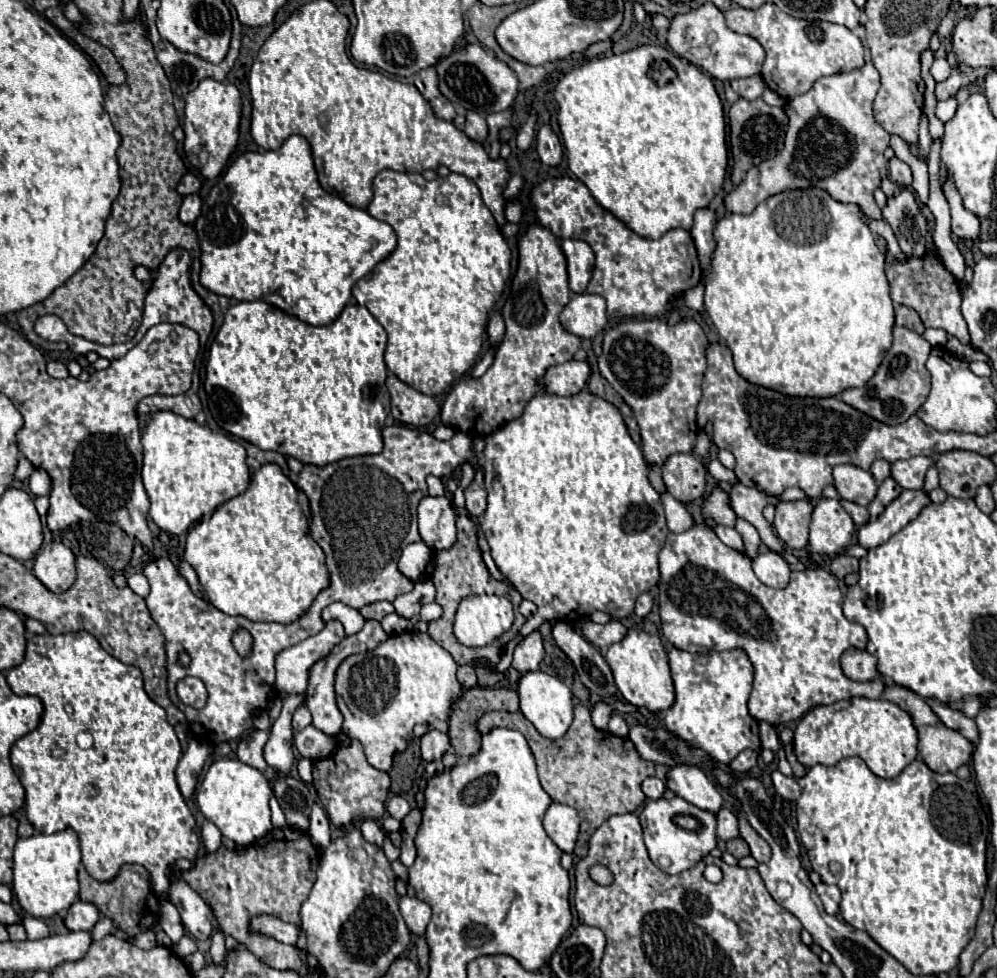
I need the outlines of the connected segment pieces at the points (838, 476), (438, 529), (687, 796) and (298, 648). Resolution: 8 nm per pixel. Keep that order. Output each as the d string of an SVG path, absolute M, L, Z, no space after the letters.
M842 464L832 472L834 488L838 490L842 500L850 500L862 506L868 506L876 496L876 480L870 472L862 468L854 468L852 464Z
M422 498L418 506L418 532L434 552L448 550L456 542L456 512L448 498Z
M690 766L670 768L666 784L676 796L684 798L686 802L694 804L700 810L718 814L718 810L722 808L724 800L720 792L700 768L690 768Z
M330 620L322 632L310 636L276 654L276 688L280 696L306 692L310 668L328 656L328 652L340 644L344 628L338 620Z

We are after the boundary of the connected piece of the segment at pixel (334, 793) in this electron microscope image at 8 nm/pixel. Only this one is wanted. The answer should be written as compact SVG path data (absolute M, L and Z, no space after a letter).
M352 740L350 746L338 748L332 756L318 760L314 770L314 788L318 790L318 802L328 812L328 818L336 826L346 826L354 818L378 820L384 814L390 776L368 764L362 744Z

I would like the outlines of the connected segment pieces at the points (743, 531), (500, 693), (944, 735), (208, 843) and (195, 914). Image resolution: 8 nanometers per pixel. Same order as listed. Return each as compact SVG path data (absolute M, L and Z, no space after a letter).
M740 518L740 520L736 522L736 530L740 532L740 536L742 536L742 540L744 540L744 552L746 552L750 558L754 558L756 552L758 552L758 546L762 544L756 528L754 528L750 522L746 522L746 520Z
M468 688L458 696L458 706L450 714L448 738L456 756L474 756L478 752L480 734L476 720L482 712L508 710L518 712L518 692L506 688Z
M886 680L886 686L884 686L884 692L882 692L882 698L884 700L890 700L894 704L898 704L900 708L904 708L912 720L914 720L914 726L918 730L918 736L920 736L920 742L918 742L918 752L920 752L920 758L928 764L930 770L938 772L938 774L946 774L946 772L956 772L960 766L968 764L970 758L972 758L972 752L974 752L974 744L970 740L966 740L960 732L956 730L950 730L946 728L938 716L934 714L934 710L928 706L928 702L924 698L920 698L916 692L904 688L904 686L898 686L894 684L892 680Z
M204 824L204 828L202 828L202 838L204 838L204 846L206 846L206 852L208 854L214 854L220 846L222 846L222 842L220 842L220 832L218 832L218 828L214 828L214 824Z
M180 858L168 866L170 886L168 886L166 898L178 908L184 928L192 934L192 938L208 940L214 930L214 926L212 926L214 918L212 918L212 912L210 912L208 904L204 902L204 898L182 880L182 872L186 872L188 868L190 868L190 862L184 858Z

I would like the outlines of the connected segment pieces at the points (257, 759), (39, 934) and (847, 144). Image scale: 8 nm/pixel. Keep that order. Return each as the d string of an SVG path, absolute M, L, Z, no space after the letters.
M254 730L250 732L246 738L240 740L238 744L238 760L242 760L244 764L250 764L252 768L258 768L260 772L268 770L268 764L264 762L262 756L262 748L270 738L270 730Z
M26 918L26 934L30 940L40 940L48 936L48 926L40 918Z
M872 62L862 68L824 76L814 86L784 104L788 116L786 144L774 160L750 168L744 182L736 186L724 200L728 212L750 214L762 200L792 188L818 186L830 192L834 200L854 202L864 208L868 218L882 220L882 210L874 202L874 190L888 176L884 150L890 134L874 120L872 102L880 88L880 74Z

